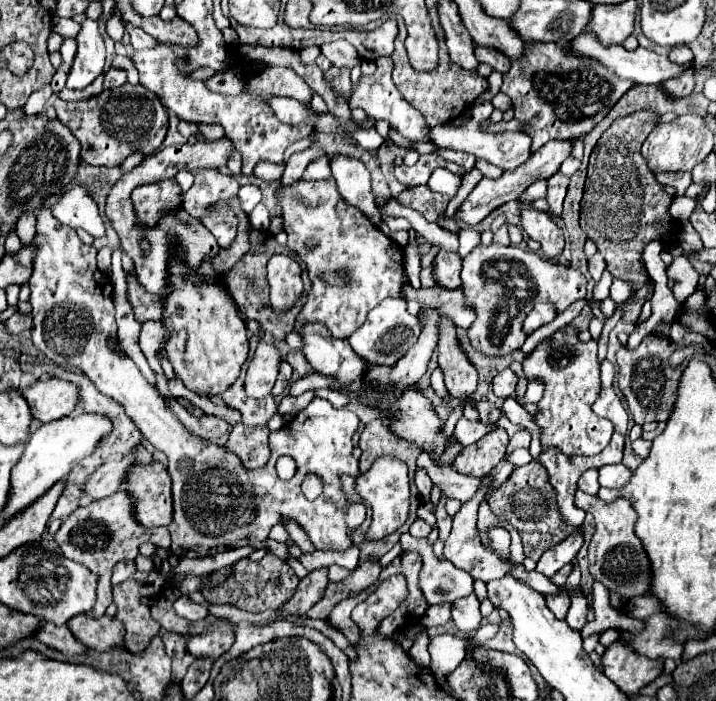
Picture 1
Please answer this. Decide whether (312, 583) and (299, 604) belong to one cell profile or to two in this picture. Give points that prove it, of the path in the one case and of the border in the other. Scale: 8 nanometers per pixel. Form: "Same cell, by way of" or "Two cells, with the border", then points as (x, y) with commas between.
Same cell, by way of (310, 596)

